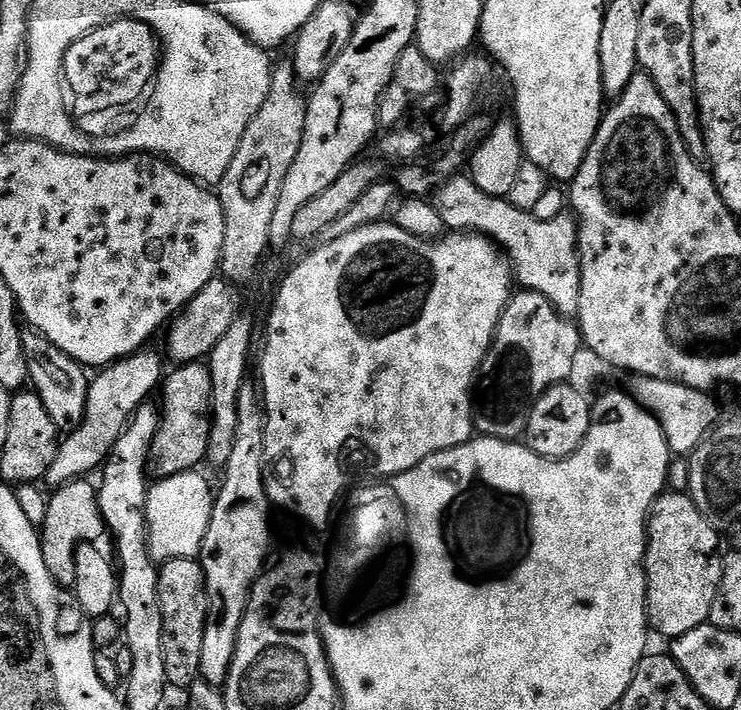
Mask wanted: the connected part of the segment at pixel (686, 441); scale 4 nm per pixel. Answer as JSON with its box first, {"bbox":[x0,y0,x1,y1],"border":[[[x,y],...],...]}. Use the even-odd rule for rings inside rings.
{"bbox":[626,375,721,457],"border":[[[633,375],[631,379],[632,381],[626,385],[627,391],[647,412],[658,418],[673,457],[691,457],[692,451],[707,440],[709,432],[721,419],[720,408],[711,400],[708,392],[662,378]]]}

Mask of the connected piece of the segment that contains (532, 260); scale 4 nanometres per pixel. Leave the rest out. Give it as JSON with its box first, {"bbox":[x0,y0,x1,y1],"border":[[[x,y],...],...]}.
{"bbox":[434,174,580,317],"border":[[[461,174],[449,180],[443,188],[435,193],[434,203],[439,216],[442,217],[445,229],[456,234],[475,234],[487,236],[493,244],[499,246],[508,257],[514,280],[521,289],[542,294],[561,316],[575,317],[580,311],[580,251],[578,250],[578,230],[576,217],[571,211],[565,210],[558,218],[540,220],[530,212],[518,210],[507,198],[491,196],[472,181],[471,175]]]}

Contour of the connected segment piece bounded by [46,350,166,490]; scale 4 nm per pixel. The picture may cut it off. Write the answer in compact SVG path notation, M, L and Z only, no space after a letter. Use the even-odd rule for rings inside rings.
M141 350L107 365L91 377L86 398L84 421L60 441L60 449L46 477L49 489L55 490L72 480L87 477L101 467L112 453L112 447L124 433L124 428L139 408L149 403L152 391L161 387L166 376L166 360L156 352Z

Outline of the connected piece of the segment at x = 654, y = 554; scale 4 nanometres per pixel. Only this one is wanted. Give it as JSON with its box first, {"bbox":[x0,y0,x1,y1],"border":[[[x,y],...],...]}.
{"bbox":[644,490,724,638],"border":[[[668,490],[654,502],[648,515],[648,549],[644,552],[648,623],[653,633],[675,638],[708,623],[724,573],[720,536],[718,529],[698,510],[691,495]]]}

